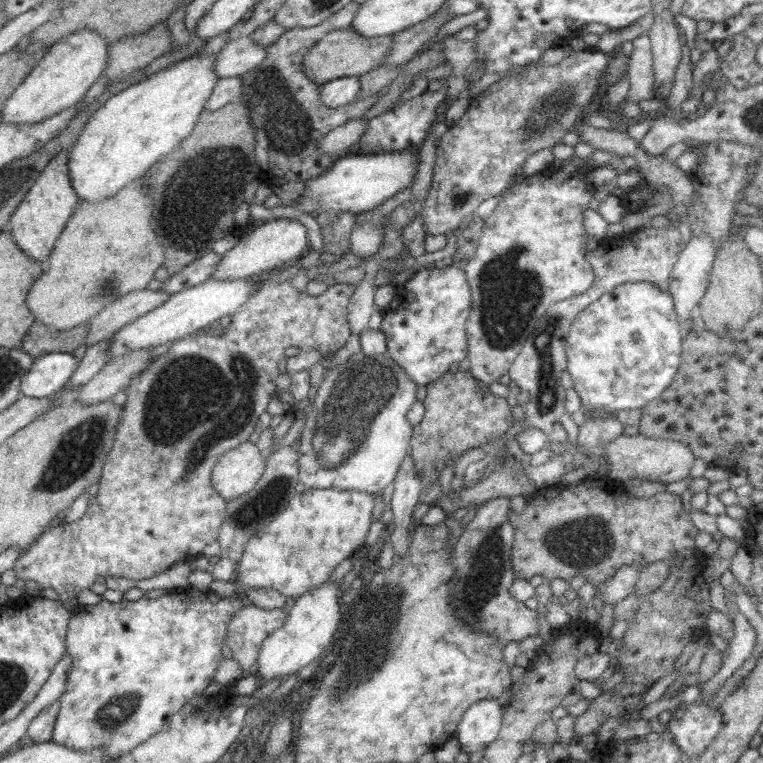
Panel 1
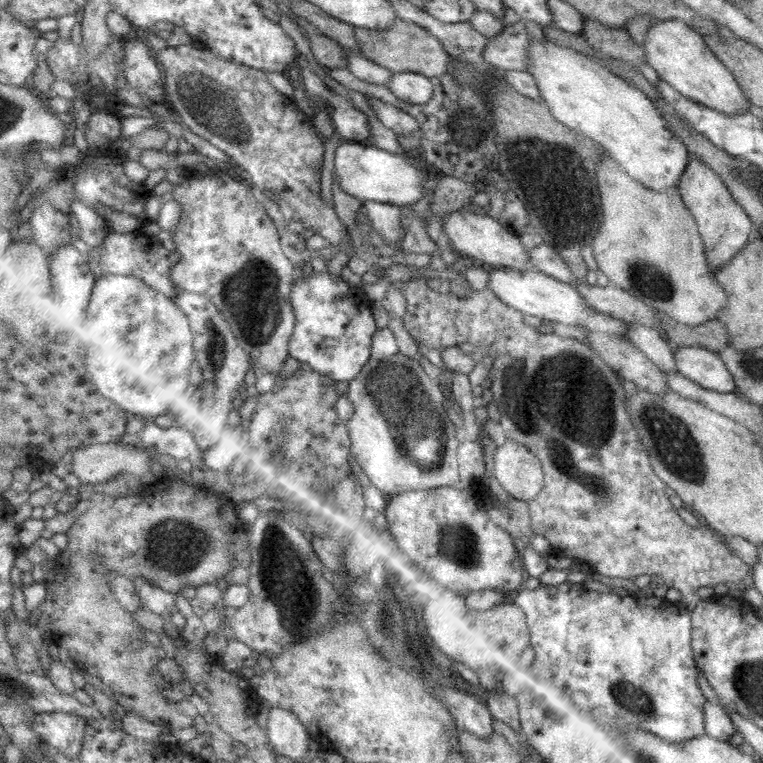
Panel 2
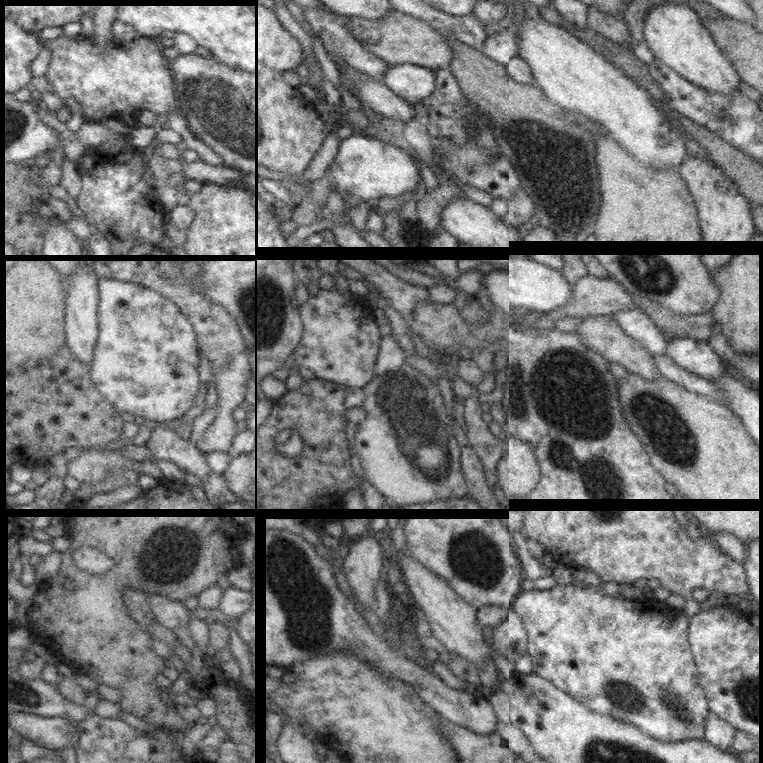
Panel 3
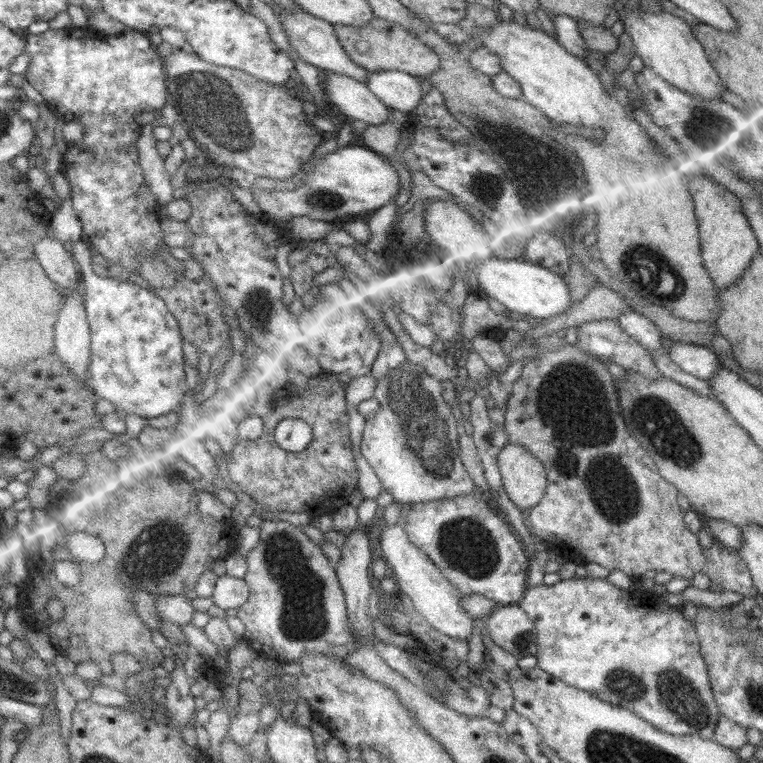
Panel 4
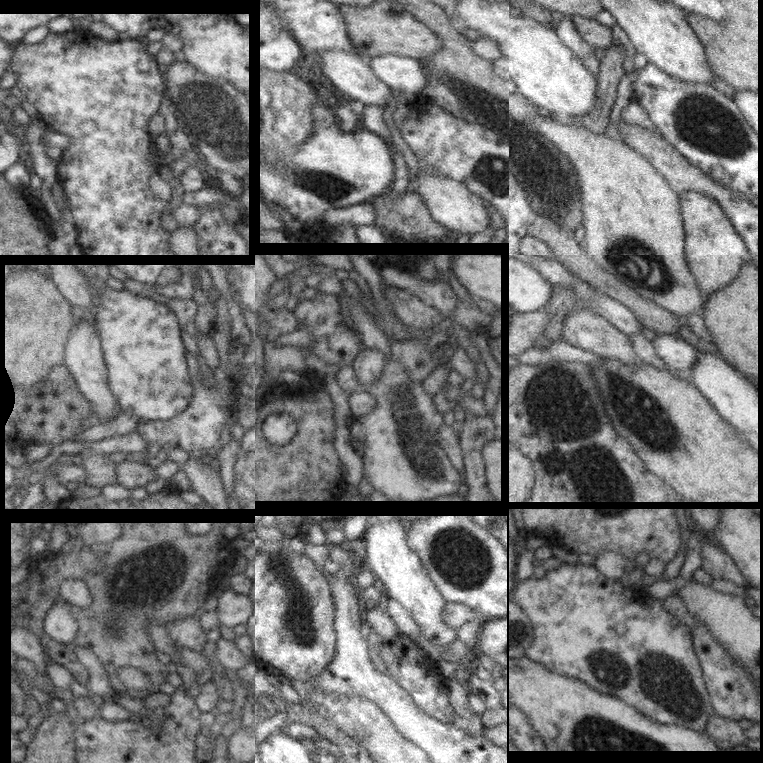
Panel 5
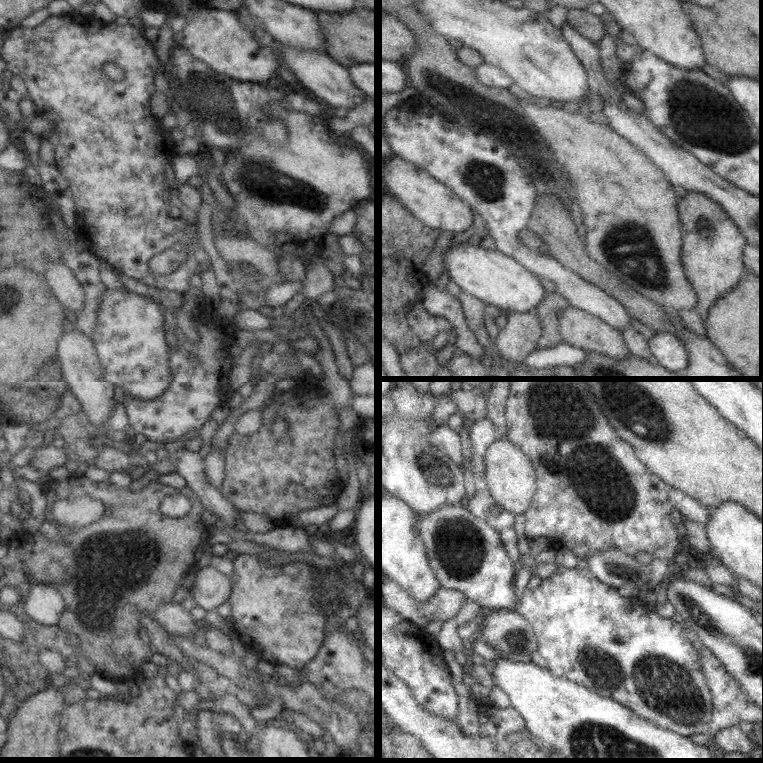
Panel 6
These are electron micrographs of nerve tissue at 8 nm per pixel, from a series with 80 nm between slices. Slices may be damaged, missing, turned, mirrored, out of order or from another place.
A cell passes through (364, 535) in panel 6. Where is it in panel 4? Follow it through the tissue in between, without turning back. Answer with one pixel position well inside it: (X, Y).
(415, 576)

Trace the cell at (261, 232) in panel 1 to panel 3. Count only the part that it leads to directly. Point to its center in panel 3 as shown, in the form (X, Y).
(470, 224)

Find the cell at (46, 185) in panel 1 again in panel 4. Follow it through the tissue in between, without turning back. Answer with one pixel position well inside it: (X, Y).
(727, 244)

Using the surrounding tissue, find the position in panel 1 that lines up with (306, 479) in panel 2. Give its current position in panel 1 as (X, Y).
(451, 480)

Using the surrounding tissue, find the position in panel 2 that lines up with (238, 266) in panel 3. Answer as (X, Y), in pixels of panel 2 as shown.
(229, 257)

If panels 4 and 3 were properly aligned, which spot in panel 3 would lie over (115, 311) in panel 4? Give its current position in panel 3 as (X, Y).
(125, 314)

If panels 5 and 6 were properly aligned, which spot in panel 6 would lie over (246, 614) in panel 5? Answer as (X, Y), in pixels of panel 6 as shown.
(227, 595)

